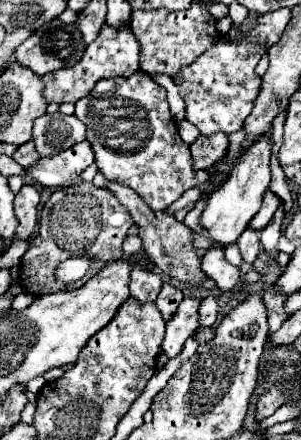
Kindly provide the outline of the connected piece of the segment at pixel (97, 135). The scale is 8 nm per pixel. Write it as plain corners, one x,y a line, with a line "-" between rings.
138,70
128,78
108,78
100,80
96,88
82,100
76,102
76,118
86,124
88,142
96,154
96,166
104,174
104,178
130,186
152,212
166,210
172,202
176,202
186,190
208,180
208,172
196,172
192,168
192,156
188,146
182,142
176,122
170,114
166,90
158,86
146,72

